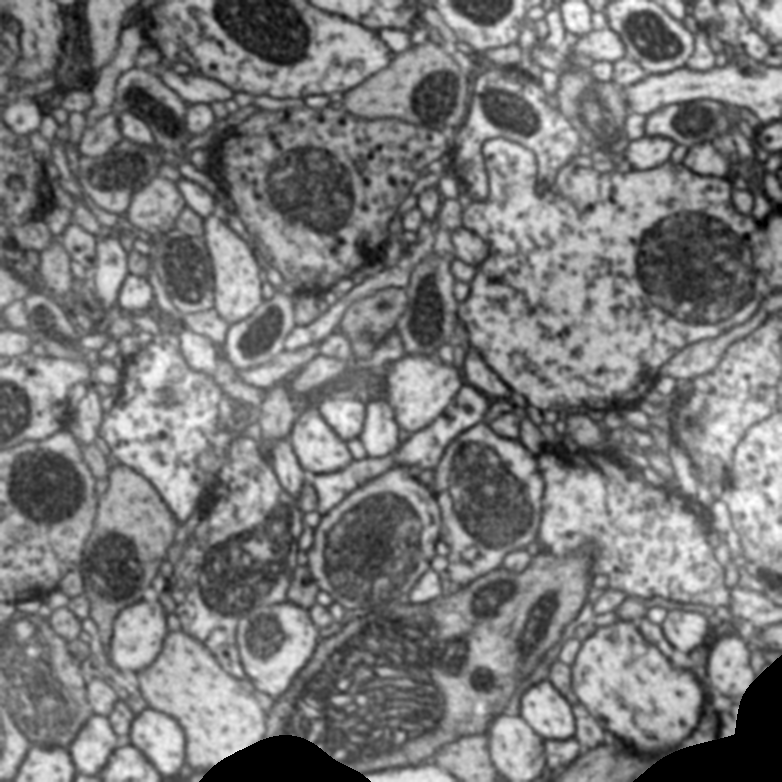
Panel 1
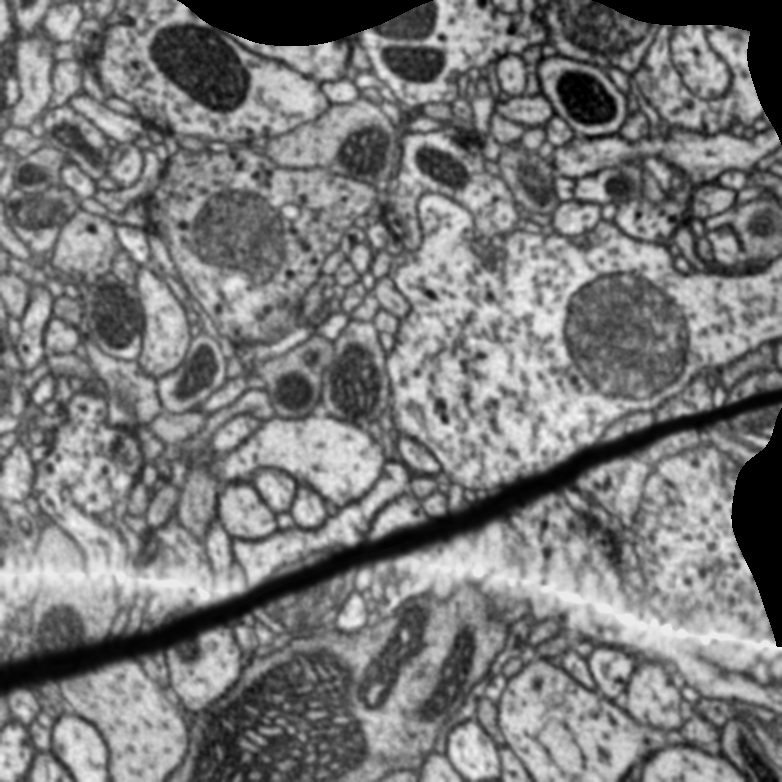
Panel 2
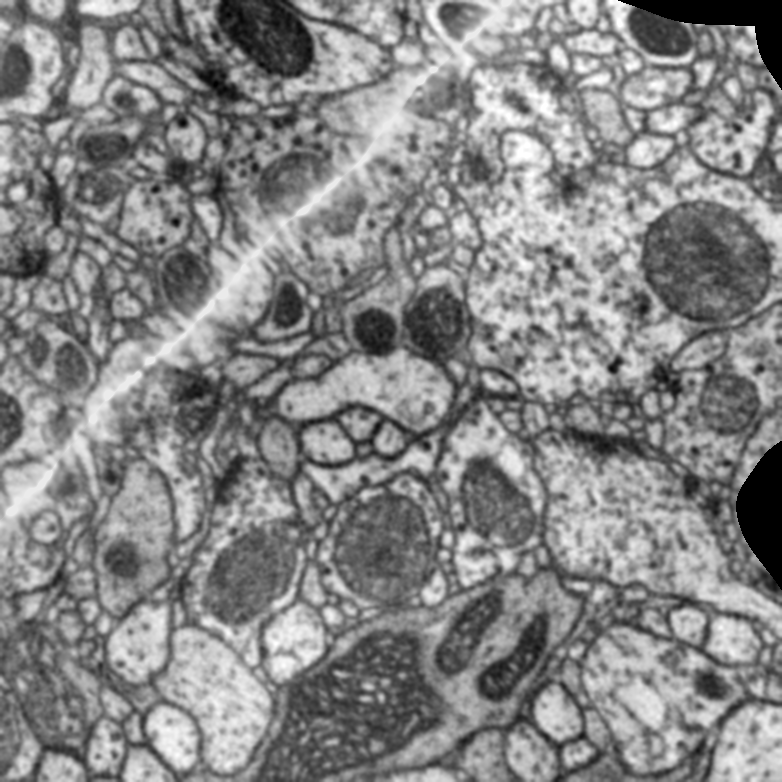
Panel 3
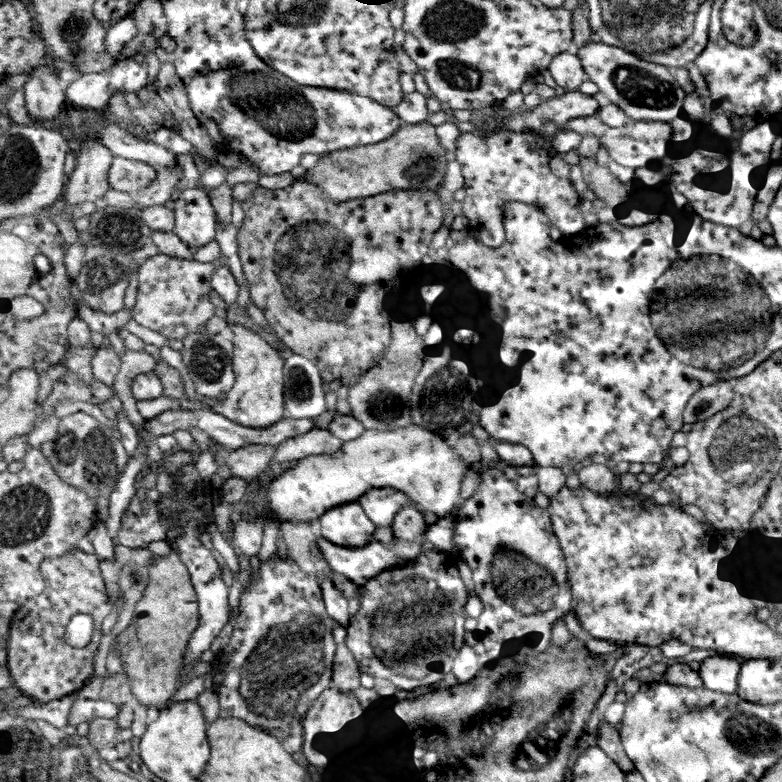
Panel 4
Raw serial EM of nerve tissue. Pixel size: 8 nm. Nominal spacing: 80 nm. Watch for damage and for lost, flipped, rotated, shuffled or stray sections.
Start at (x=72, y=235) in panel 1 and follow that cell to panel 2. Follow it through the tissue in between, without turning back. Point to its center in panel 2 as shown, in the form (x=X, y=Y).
(x=16, y=293)

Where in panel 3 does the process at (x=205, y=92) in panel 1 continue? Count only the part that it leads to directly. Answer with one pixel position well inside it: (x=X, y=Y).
(x=149, y=74)

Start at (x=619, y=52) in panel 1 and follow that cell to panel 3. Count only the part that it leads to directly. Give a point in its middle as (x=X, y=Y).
(x=592, y=42)

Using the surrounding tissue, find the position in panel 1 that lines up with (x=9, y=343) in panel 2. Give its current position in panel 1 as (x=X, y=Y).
(x=84, y=304)

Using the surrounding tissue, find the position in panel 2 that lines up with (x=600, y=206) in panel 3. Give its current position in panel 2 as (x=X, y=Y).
(x=522, y=276)

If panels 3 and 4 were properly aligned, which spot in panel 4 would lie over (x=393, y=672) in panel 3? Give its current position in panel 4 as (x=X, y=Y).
(x=430, y=746)

